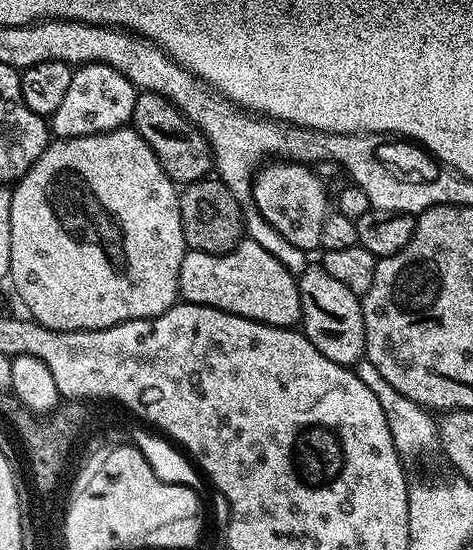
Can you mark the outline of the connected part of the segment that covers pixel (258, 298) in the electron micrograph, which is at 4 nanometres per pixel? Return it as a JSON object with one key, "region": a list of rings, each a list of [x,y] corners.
{"region":[[[244,238],[243,242],[224,255],[188,250],[179,270],[179,293],[186,302],[221,309],[230,315],[240,315],[258,323],[267,323],[270,327],[294,328],[303,318],[298,278],[292,275],[289,269],[285,269],[285,265],[281,265],[281,261],[277,261],[277,257],[269,253],[269,249],[261,249],[261,245],[248,238]]]}

